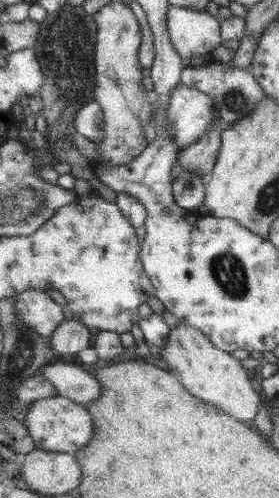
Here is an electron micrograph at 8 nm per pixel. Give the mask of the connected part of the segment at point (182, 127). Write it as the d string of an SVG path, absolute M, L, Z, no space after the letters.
M181 82L171 92L168 127L181 150L202 139L214 123L214 99Z

